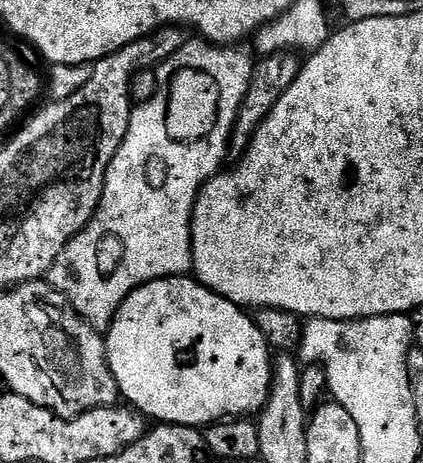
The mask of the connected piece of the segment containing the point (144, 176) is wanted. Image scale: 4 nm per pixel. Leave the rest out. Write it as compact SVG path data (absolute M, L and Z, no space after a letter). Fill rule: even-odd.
M199 42L200 44L189 43L187 47L178 50L171 60L167 61L166 66L160 66L155 69L157 80L160 88L152 97L145 99L143 102L137 103L132 110L130 118L130 126L124 141L120 143L120 149L116 152L116 157L110 162L108 173L106 174L106 182L104 183L104 193L100 199L100 204L96 208L92 220L75 238L62 250L62 254L56 260L56 264L49 270L46 277L47 283L57 288L60 292L68 297L68 301L72 304L73 310L88 322L91 328L97 330L107 329L108 325L115 320L120 304L129 294L136 288L141 288L143 284L149 284L151 280L161 280L167 276L187 276L193 271L192 267L192 220L196 213L196 203L200 197L200 190L221 171L220 163L227 157L230 152L230 137L232 134L232 125L240 109L240 104L244 100L244 94L238 94L238 86L234 86L231 79L224 83L223 92L216 92L216 88L220 88L220 84L212 84L212 80L216 80L216 76L220 76L220 68L230 68L233 63L231 51L221 50L219 47L213 46L208 42Z

